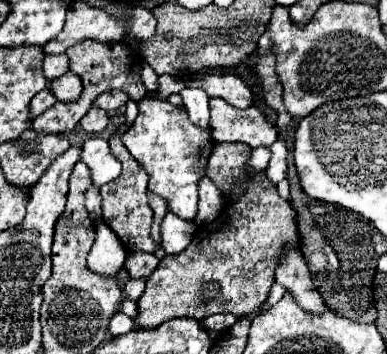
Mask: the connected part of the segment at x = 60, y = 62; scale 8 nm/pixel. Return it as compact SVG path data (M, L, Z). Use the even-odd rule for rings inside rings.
M66 53L60 55L46 55L44 57L44 75L48 81L64 75L68 71L68 57Z

